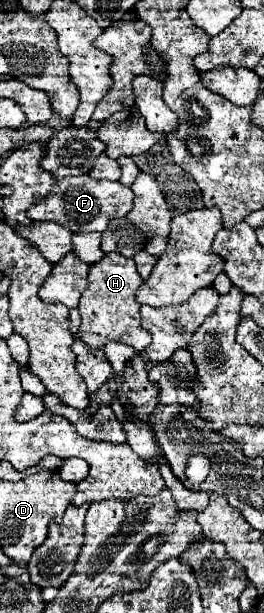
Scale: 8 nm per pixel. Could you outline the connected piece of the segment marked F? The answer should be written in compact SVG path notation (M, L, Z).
M68 176L56 180L52 190L48 192L46 200L34 204L28 210L28 218L40 222L40 220L52 220L74 234L84 232L104 232L108 222L112 218L124 218L132 210L134 194L130 188L120 186L120 182L112 180L96 180L92 176Z

